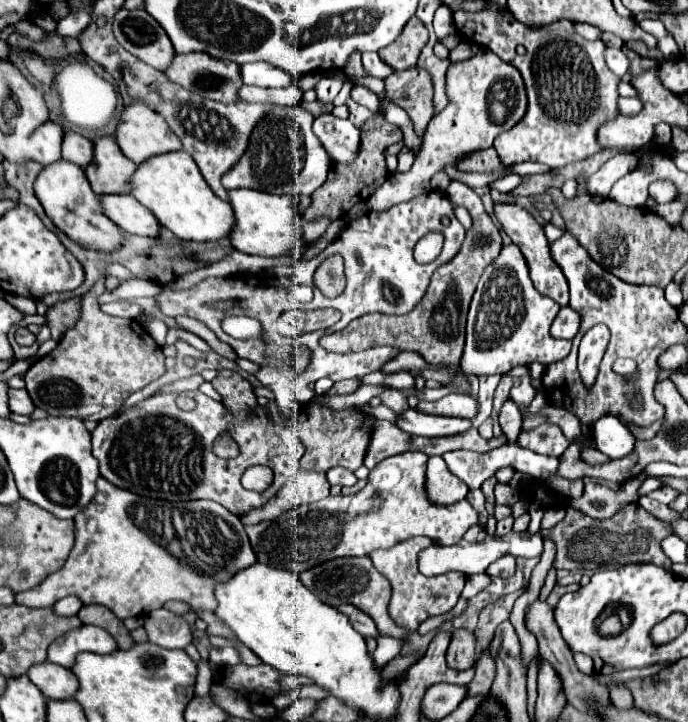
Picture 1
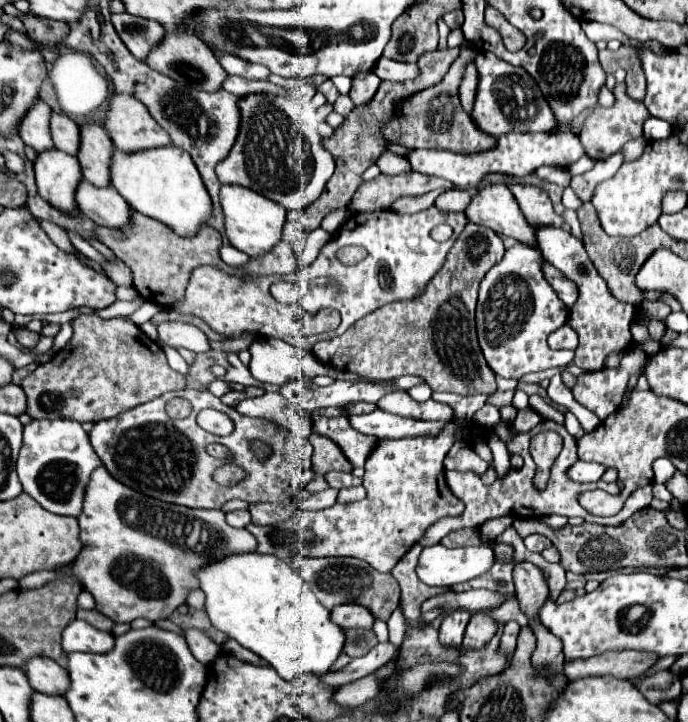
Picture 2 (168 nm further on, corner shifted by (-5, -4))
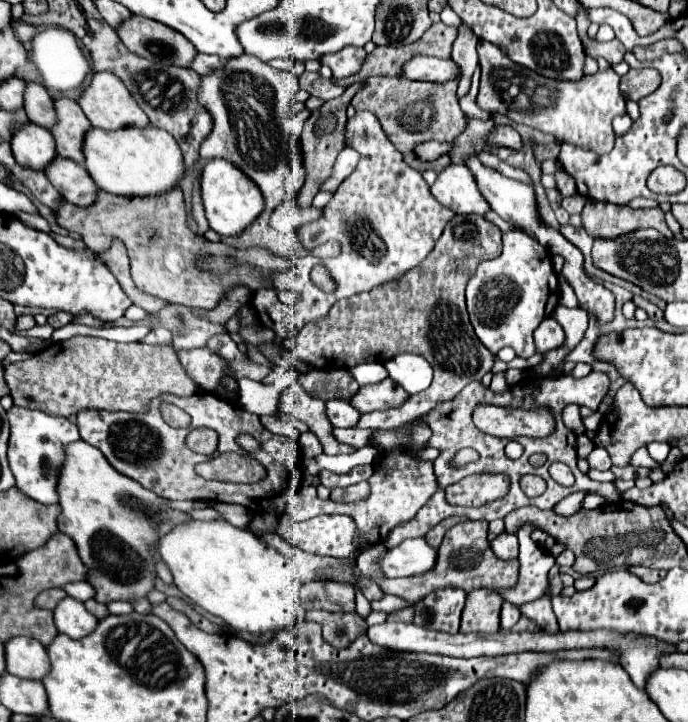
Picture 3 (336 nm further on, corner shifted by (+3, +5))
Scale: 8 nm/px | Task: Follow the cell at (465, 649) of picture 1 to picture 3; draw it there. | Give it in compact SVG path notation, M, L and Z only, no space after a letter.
M479 588L467 594L467 602L461 614L461 632L481 632L495 634L499 632L499 612L501 612L501 596L491 592L489 588Z

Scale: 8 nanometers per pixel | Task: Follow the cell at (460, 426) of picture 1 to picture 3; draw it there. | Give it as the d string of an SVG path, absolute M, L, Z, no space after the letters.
M329 400L329 402L325 402L325 406L327 406L327 416L329 416L331 424L337 428L353 428L353 426L357 426L357 422L361 418L361 412L353 406L349 406L349 402Z

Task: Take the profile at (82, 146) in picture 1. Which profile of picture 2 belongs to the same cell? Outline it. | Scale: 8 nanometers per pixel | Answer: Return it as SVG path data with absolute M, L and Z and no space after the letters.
M51 113L51 139L53 145L69 155L77 153L79 143L79 125L69 119L65 113Z

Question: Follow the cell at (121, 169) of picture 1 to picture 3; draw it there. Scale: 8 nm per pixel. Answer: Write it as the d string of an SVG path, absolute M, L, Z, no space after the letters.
M69 98L55 100L55 110L57 110L57 126L51 130L51 134L55 136L57 154L61 158L71 158L73 162L83 166L85 164L83 140L87 130L93 126L85 118L79 104Z

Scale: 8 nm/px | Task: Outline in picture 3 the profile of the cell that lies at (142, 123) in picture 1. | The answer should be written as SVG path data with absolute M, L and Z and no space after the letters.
M95 72L91 84L85 88L85 92L77 102L95 128L121 130L127 126L135 126L135 128L149 126L149 118L145 118L145 112L137 106L137 102L133 102L133 96L125 88L125 84L111 72Z

